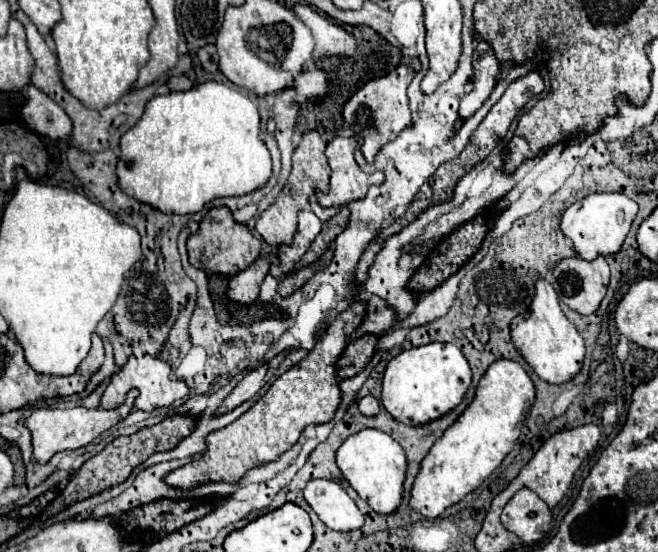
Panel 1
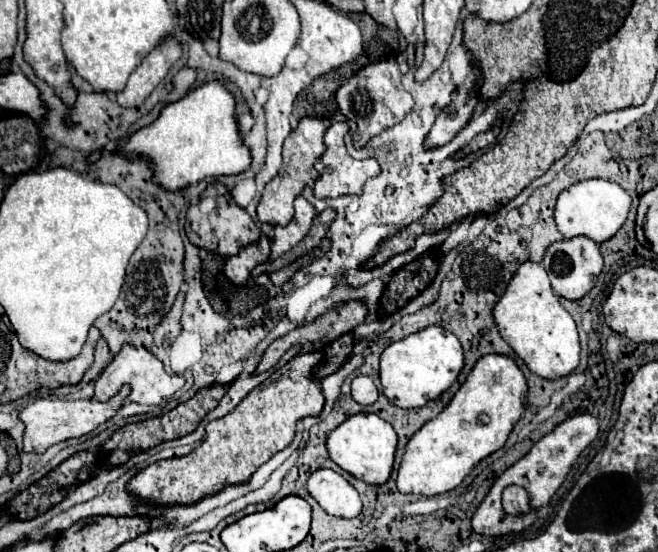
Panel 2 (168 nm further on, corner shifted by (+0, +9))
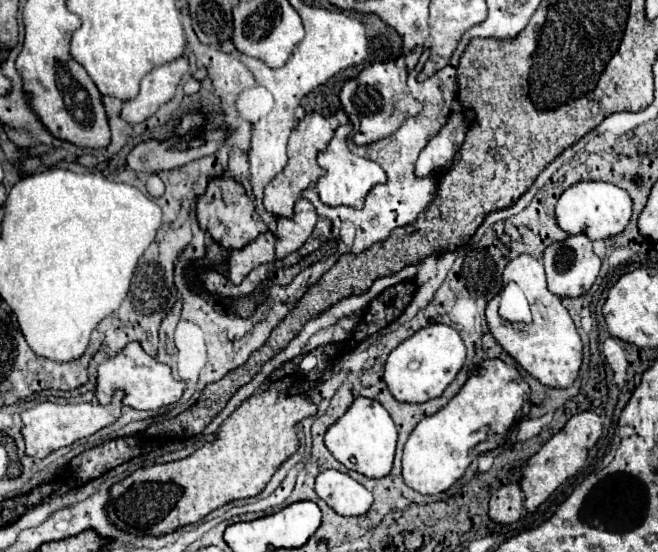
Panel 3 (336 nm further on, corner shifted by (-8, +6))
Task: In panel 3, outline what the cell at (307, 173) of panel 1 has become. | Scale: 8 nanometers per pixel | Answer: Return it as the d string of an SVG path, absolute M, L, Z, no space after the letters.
M314 112L314 114L306 114L292 130L290 140L288 140L288 164L284 166L284 170L266 186L266 194L264 194L264 206L270 214L274 216L292 216L294 212L294 202L300 198L302 190L306 190L308 186L316 184L318 178L324 174L324 170L318 166L316 162L316 154L322 152L328 142L332 140L334 130L330 128L328 120Z

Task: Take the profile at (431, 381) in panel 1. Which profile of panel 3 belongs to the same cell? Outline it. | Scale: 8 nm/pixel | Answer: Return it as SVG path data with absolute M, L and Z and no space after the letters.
M432 324L418 330L408 340L400 342L388 356L384 366L384 382L392 396L400 402L428 402L438 398L446 386L456 378L466 358L466 346L456 332L456 328L448 324Z

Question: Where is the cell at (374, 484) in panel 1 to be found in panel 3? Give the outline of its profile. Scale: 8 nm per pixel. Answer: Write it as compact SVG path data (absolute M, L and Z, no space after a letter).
M358 396L348 410L326 430L324 444L330 450L330 454L342 462L346 468L360 472L368 478L382 478L392 470L394 450L396 450L396 426L388 414L388 410L372 400Z

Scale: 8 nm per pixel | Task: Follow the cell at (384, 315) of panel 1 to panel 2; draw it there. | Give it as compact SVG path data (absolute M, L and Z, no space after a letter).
M358 299L332 307L330 311L320 315L314 323L300 325L294 331L290 331L288 335L270 343L254 373L264 373L264 371L272 369L278 363L278 359L294 345L304 345L306 341L328 343L344 333L350 333L354 327L358 327L360 323L366 321L366 315L368 315L368 307L364 301L358 301Z

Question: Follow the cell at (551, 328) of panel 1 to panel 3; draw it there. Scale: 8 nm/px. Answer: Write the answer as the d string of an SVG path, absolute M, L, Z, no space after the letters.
M522 254L512 258L504 272L502 280L516 282L520 288L524 288L524 294L528 296L530 308L532 308L532 324L510 324L504 322L498 316L498 300L492 300L486 306L486 320L492 336L496 342L540 384L550 388L568 388L578 376L580 364L582 364L582 342L578 336L578 330L568 314L568 310L562 306L560 298L554 296L546 286L546 274L540 260Z

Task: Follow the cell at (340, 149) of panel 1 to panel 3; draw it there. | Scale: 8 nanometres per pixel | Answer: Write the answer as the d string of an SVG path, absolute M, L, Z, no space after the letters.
M352 124L338 126L336 132L334 132L334 138L328 144L328 148L318 154L318 164L320 164L320 168L324 168L324 176L318 178L316 188L318 188L320 200L328 206L346 204L346 206L352 206L352 208L362 208L368 190L376 184L386 182L386 174L376 162L372 162L368 158L360 158L360 156L356 156L348 150L346 138L348 138L350 130L352 130Z

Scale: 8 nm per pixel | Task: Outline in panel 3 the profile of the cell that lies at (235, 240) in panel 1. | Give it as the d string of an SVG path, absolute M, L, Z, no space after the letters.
M220 176L220 178L212 178L208 182L208 190L204 196L198 198L198 210L196 210L198 222L200 226L210 232L210 236L222 244L224 248L230 250L238 250L244 248L246 244L250 244L258 234L268 232L264 220L258 216L254 202L250 200L250 196L244 192L244 186L228 176Z

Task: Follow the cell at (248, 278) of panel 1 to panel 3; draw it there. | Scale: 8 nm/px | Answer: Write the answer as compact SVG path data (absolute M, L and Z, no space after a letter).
M270 232L260 234L248 246L230 252L228 278L230 278L230 282L240 284L252 268L256 268L260 264L268 264L272 260L274 260L274 236Z

